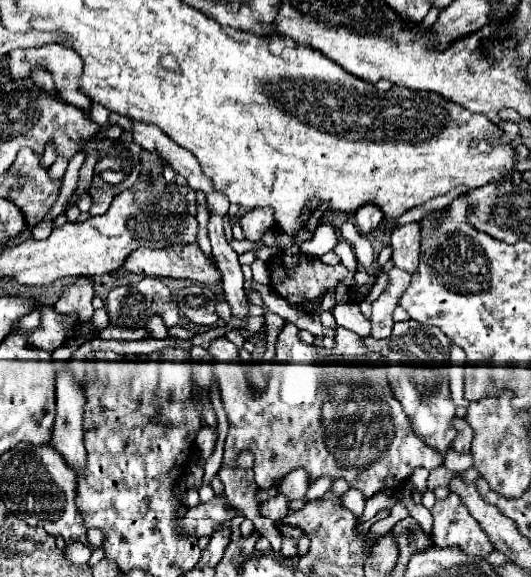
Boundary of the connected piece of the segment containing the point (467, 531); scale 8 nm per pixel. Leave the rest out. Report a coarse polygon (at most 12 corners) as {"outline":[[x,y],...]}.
{"outline":[[460,496],[436,500],[432,540],[482,558],[494,552]]}

